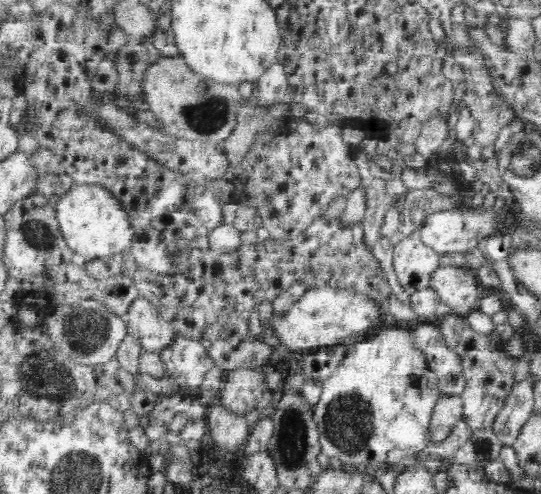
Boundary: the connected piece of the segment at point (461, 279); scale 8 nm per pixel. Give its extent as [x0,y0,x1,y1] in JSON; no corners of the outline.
[429,267,484,315]

